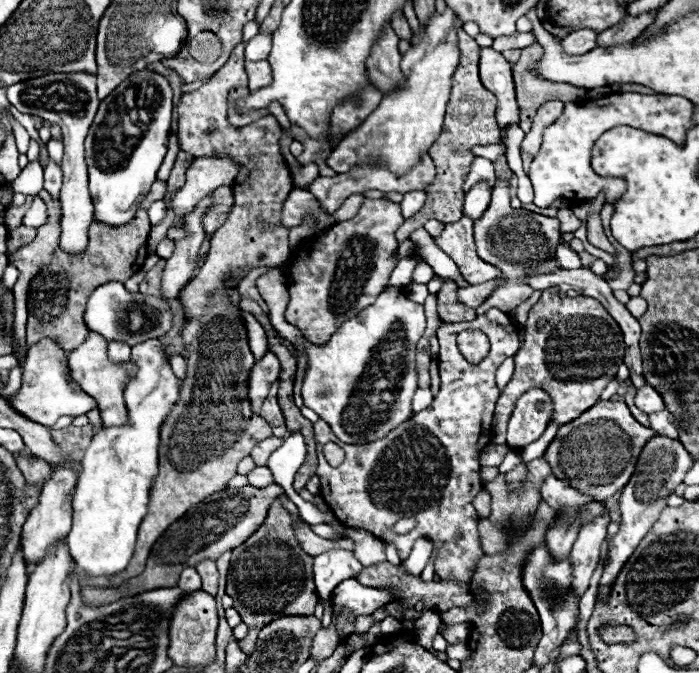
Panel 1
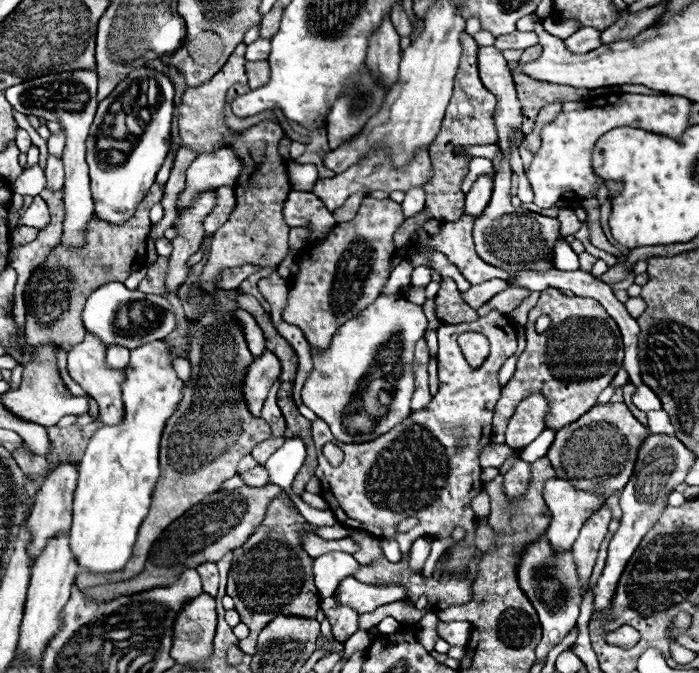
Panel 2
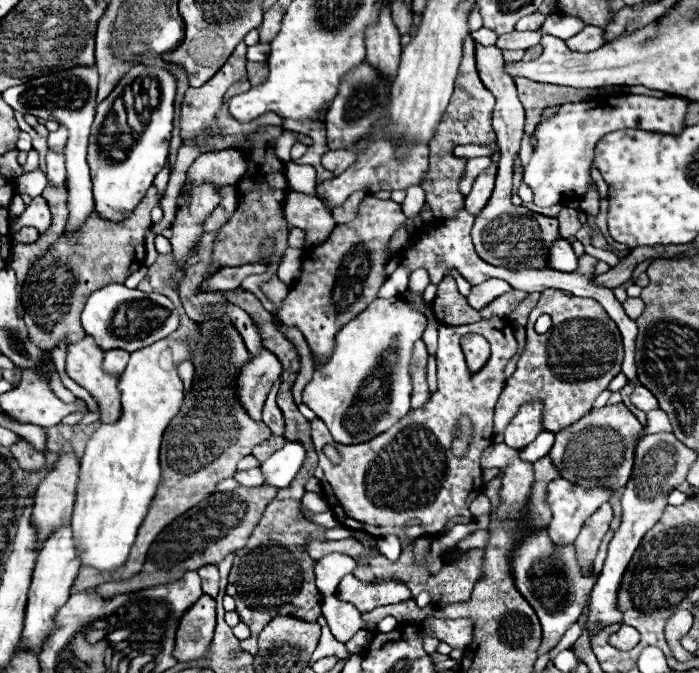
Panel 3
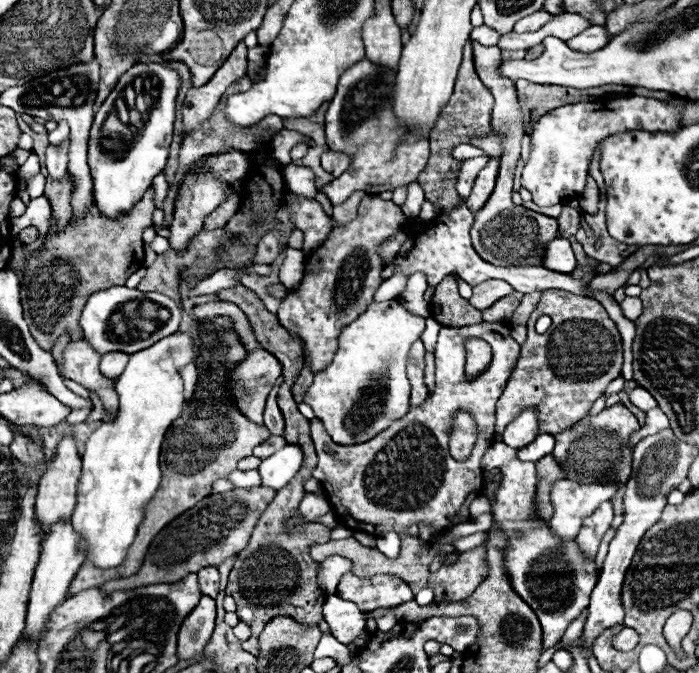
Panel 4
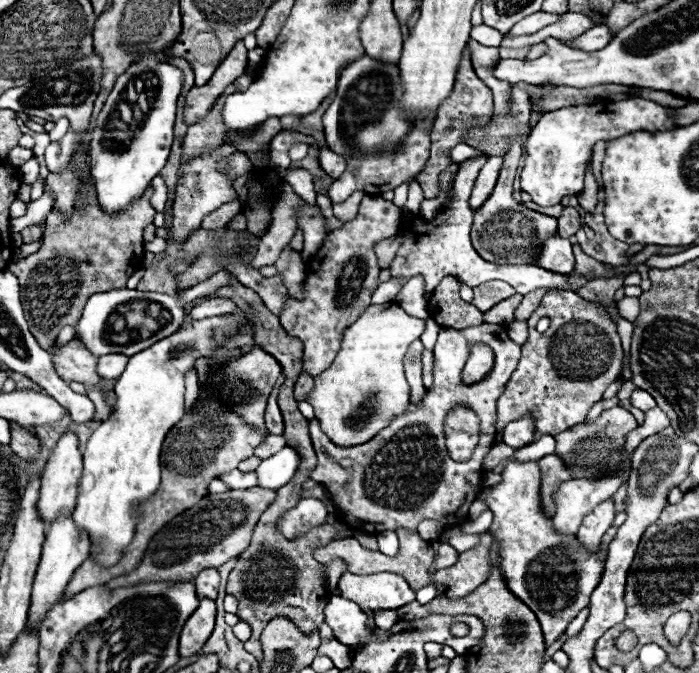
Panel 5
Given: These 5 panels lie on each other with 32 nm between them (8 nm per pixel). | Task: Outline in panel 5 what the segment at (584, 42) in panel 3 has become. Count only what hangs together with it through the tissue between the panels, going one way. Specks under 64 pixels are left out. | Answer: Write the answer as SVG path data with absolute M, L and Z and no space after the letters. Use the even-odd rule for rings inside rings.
M598 24L596 28L584 32L582 36L578 36L574 42L576 42L576 48L584 50L584 52L594 52L594 50L600 50L604 48L610 40L612 40L612 30L606 26L606 24Z

